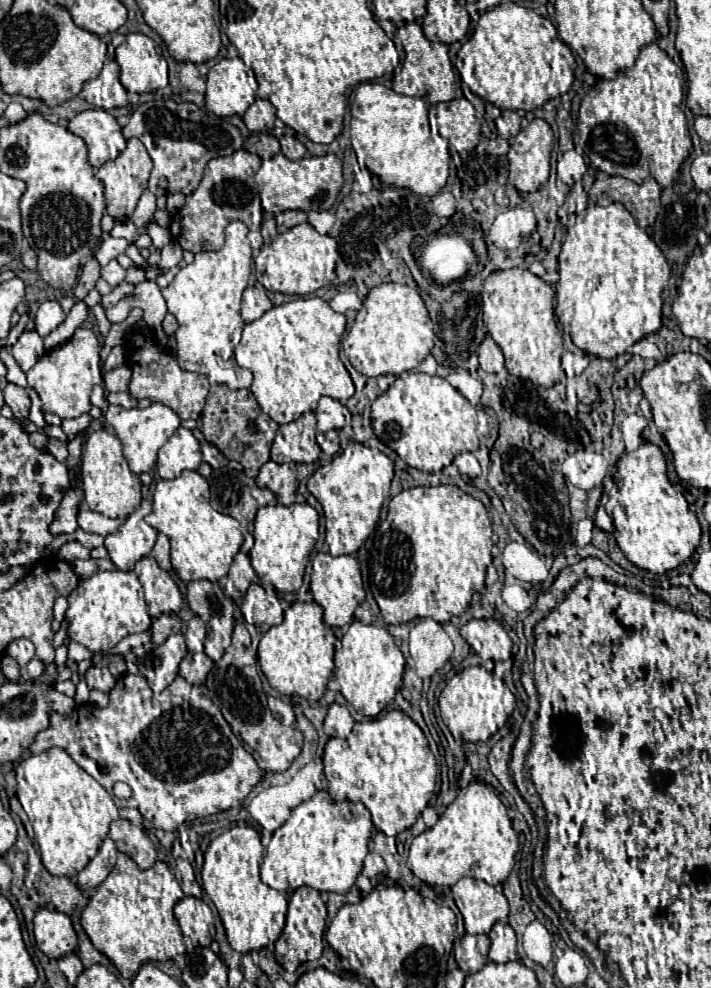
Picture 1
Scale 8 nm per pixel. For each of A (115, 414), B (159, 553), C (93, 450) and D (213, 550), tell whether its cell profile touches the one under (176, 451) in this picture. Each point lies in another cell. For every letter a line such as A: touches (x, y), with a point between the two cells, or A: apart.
A: touches (163, 444)
B: apart
C: apart
D: touches (177, 476)

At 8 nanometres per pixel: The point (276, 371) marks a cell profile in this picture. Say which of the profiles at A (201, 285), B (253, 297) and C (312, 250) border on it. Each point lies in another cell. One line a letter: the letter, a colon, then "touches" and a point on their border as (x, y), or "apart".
A: touches (237, 362)
B: touches (260, 316)
C: touches (304, 296)

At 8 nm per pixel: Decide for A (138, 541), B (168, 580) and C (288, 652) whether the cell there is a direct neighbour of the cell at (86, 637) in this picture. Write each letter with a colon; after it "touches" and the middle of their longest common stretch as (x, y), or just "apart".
A: touches (124, 570)
B: touches (143, 594)
C: apart

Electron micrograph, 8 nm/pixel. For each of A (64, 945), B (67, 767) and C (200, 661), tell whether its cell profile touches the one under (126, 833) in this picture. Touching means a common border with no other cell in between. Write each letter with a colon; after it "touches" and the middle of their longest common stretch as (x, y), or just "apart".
A: apart
B: touches (109, 826)
C: apart

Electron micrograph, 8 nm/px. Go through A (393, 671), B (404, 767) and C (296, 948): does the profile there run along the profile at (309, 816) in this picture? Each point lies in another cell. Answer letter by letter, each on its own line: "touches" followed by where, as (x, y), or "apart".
A: apart
B: touches (354, 802)
C: touches (305, 886)

